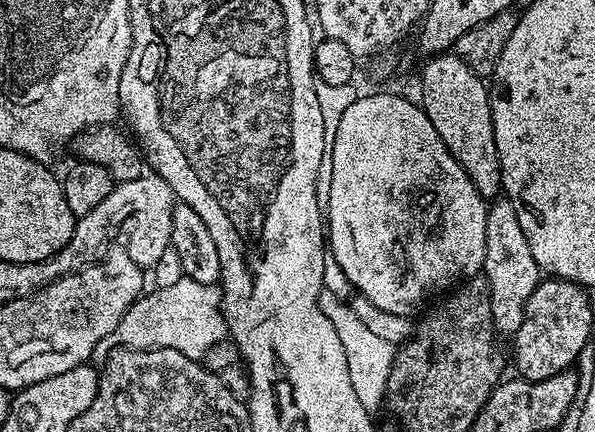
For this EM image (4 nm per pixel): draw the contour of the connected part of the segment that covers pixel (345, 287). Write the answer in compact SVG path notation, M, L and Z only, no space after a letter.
M330 255L324 259L324 287L319 291L319 310L326 315L326 319L331 321L342 342L344 353L346 353L346 363L350 370L350 379L354 383L354 393L358 396L358 401L362 407L366 407L368 412L377 412L383 399L388 395L389 373L395 361L396 347L386 339L381 339L377 334L364 326L362 319L354 314L351 304L345 299L351 298L354 287L350 279L346 279L346 271L338 267L338 263Z

